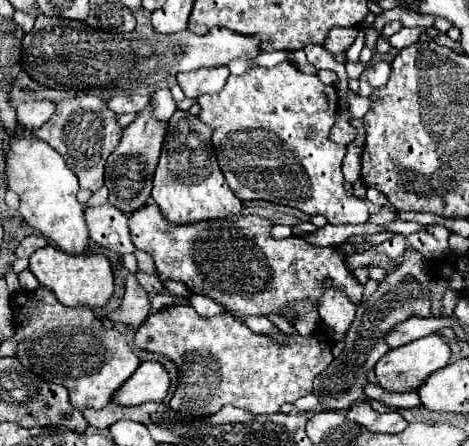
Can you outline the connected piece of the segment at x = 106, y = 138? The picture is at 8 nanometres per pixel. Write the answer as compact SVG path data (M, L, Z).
M84 95L68 101L60 101L56 105L54 117L46 121L46 125L32 131L32 137L46 141L54 147L66 161L66 165L74 171L82 189L98 191L104 185L104 165L108 155L120 143L124 127L118 125L118 115L106 107L106 99L96 95Z

